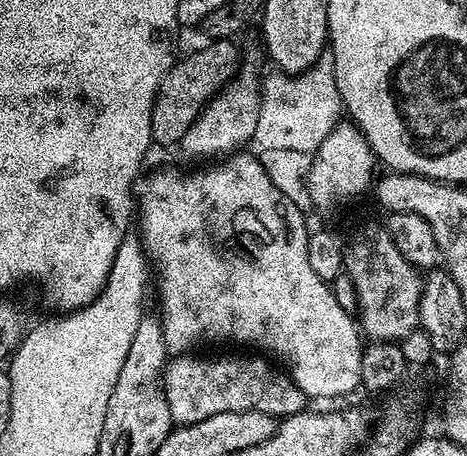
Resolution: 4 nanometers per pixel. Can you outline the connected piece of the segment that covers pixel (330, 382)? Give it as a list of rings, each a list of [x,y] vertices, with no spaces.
[[[234,154],[226,158],[226,163],[213,167],[210,171],[197,171],[181,180],[177,175],[157,175],[149,183],[149,192],[139,199],[139,219],[141,215],[141,232],[139,238],[148,262],[157,266],[157,275],[161,278],[161,311],[159,318],[165,334],[165,346],[170,352],[185,353],[196,343],[213,343],[216,339],[230,339],[233,343],[246,343],[246,348],[268,353],[274,360],[282,359],[286,363],[287,374],[293,384],[305,394],[306,400],[337,399],[340,395],[349,395],[360,388],[360,359],[363,350],[363,339],[359,334],[358,324],[350,312],[344,311],[333,295],[333,288],[319,277],[315,277],[315,269],[311,269],[311,261],[307,261],[307,241],[311,234],[305,228],[306,216],[291,202],[287,202],[279,189],[272,183],[260,158],[252,159],[249,155]]]

